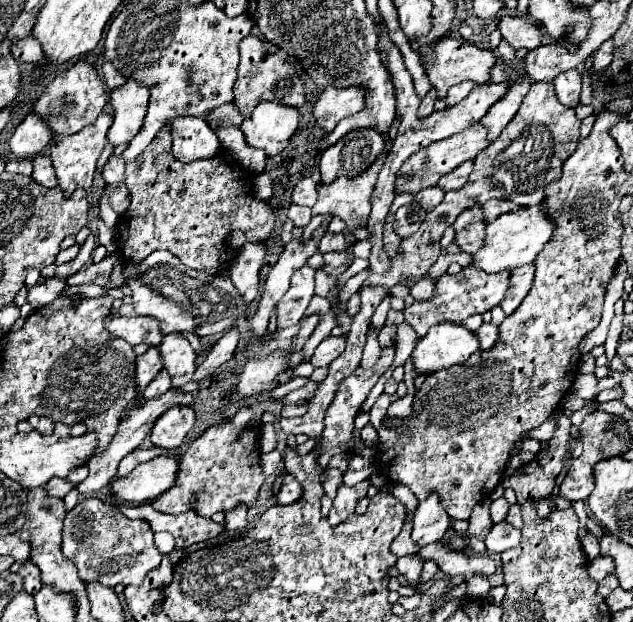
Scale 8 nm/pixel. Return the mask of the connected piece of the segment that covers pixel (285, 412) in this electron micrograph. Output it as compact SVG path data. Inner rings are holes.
M292 402L292 404L286 404L280 412L282 418L288 418L288 416L304 416L308 412L308 402Z

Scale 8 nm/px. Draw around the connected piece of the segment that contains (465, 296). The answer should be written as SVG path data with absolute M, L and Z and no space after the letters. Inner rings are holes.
M474 267L463 268L462 271L455 275L450 275L447 272L442 274L438 278L438 286L436 286L434 278L424 276L410 288L410 296L416 302L404 310L404 322L408 326L412 326L416 330L416 334L422 338L422 336L426 336L428 328L434 326L434 324L462 322L464 318L468 318L472 314L484 314L484 312L492 310L504 298L508 282L510 282L510 272L484 274L484 271ZM434 290L436 290L436 296L434 296Z

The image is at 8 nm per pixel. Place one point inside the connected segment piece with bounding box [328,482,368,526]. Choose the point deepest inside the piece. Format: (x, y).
(347, 498)

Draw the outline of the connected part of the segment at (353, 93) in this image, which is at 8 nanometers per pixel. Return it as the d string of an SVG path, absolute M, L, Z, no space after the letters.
M326 88L320 98L314 104L314 120L324 130L324 134L330 134L336 124L356 114L364 106L364 92L360 88Z

